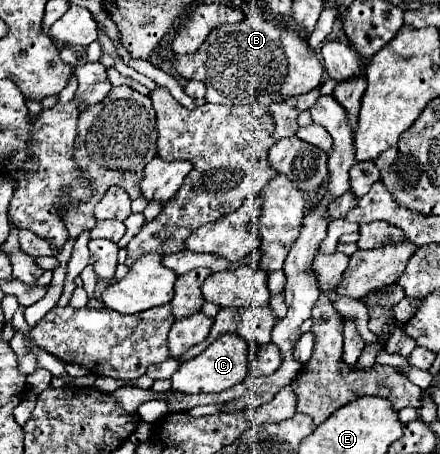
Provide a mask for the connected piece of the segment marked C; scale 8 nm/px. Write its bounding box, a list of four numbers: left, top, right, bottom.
[172,335,248,393]

